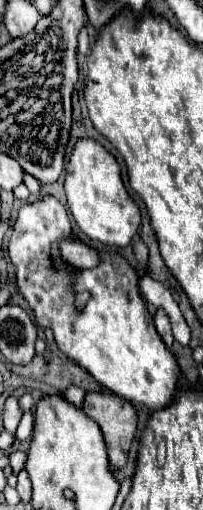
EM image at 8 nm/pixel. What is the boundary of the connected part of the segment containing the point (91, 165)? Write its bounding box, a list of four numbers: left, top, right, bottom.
[64,139,140,247]

